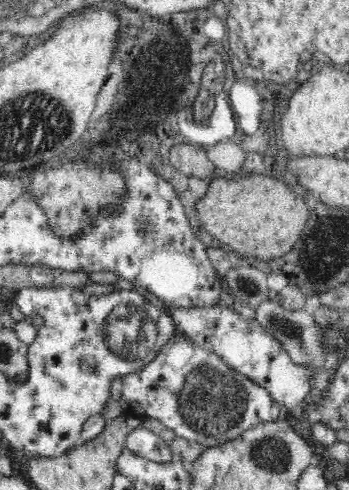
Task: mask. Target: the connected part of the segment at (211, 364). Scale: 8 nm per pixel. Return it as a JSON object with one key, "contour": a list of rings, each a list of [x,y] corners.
{"contour":[[[171,335],[169,337],[169,342],[165,342],[157,356],[154,360],[151,360],[149,364],[145,367],[141,367],[138,371],[133,373],[127,373],[121,375],[117,380],[113,381],[111,386],[111,395],[113,399],[117,400],[122,406],[122,410],[127,410],[127,412],[134,412],[135,416],[139,418],[153,418],[159,420],[161,424],[168,429],[171,429],[177,437],[186,438],[189,442],[201,443],[206,448],[209,447],[218,447],[225,442],[229,442],[234,438],[239,437],[242,433],[245,433],[247,430],[253,429],[257,425],[262,423],[271,423],[276,422],[282,419],[283,409],[271,400],[271,397],[263,390],[260,386],[253,384],[247,378],[241,376],[238,372],[235,373],[232,368],[227,368],[220,362],[220,359],[209,353],[207,350],[200,348],[196,343],[193,343],[189,337]]]}

